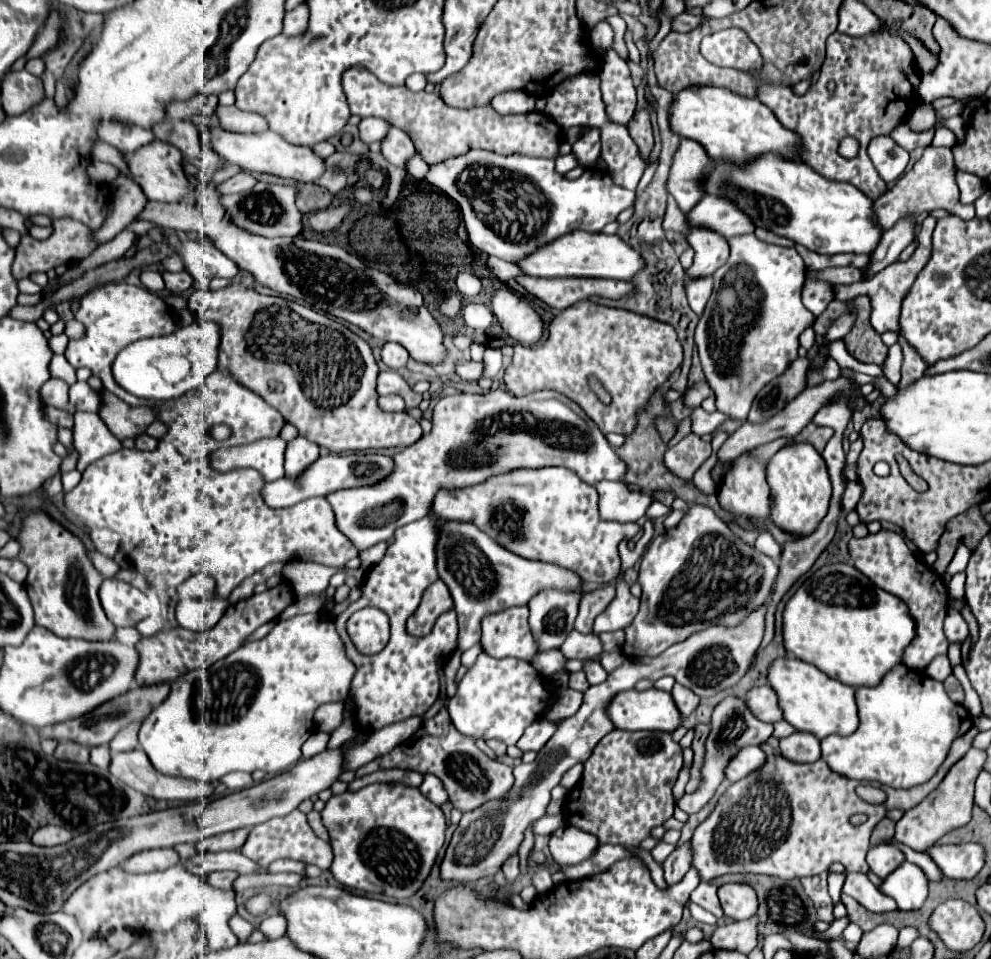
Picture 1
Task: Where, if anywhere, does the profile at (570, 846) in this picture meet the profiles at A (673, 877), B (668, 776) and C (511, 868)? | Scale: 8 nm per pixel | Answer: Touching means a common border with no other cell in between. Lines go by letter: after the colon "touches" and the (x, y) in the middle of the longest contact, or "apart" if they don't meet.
A: apart
B: touches (584, 831)
C: apart

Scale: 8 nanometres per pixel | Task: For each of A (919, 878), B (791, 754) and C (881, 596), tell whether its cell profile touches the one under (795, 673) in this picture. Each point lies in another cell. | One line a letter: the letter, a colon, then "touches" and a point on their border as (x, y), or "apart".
A: apart
B: touches (809, 733)
C: touches (822, 671)

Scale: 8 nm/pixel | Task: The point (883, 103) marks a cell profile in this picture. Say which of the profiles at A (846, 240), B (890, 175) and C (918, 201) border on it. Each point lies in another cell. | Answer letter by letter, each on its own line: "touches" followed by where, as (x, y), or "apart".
A: touches (837, 181)
B: touches (872, 162)
C: touches (882, 194)

